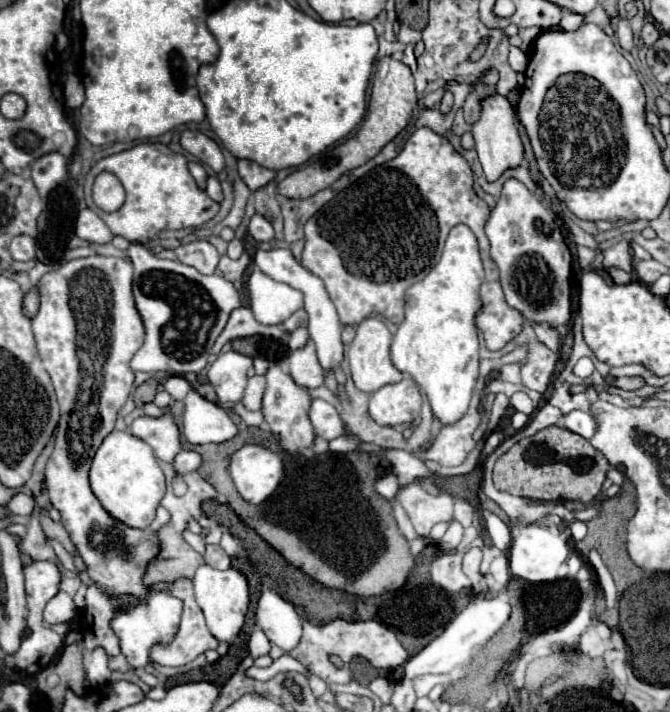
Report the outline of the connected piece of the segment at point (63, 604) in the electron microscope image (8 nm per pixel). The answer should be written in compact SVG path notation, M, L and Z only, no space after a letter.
M58 591L46 605L44 609L44 621L48 625L56 625L56 623L66 623L74 617L76 609L72 603L72 597L64 591Z

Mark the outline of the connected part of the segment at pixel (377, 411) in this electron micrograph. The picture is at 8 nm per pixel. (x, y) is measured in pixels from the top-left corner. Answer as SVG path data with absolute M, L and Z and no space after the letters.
M402 373L402 381L384 385L370 397L370 417L380 425L412 423L422 409L422 393L410 375Z

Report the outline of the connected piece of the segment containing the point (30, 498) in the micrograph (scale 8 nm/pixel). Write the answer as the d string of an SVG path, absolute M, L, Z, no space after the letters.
M16 493L12 497L12 501L8 503L8 509L14 515L30 515L36 507L36 497L34 495L24 495L24 493Z

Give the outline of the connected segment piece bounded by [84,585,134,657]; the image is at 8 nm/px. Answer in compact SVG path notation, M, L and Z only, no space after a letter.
M88 585L86 591L86 607L84 607L84 623L86 629L94 637L84 637L86 651L92 651L96 647L102 647L110 657L118 655L118 637L114 637L114 631L110 629L110 617L114 617L116 609L120 605L128 605L134 599L132 597L106 597L102 589L96 585Z

